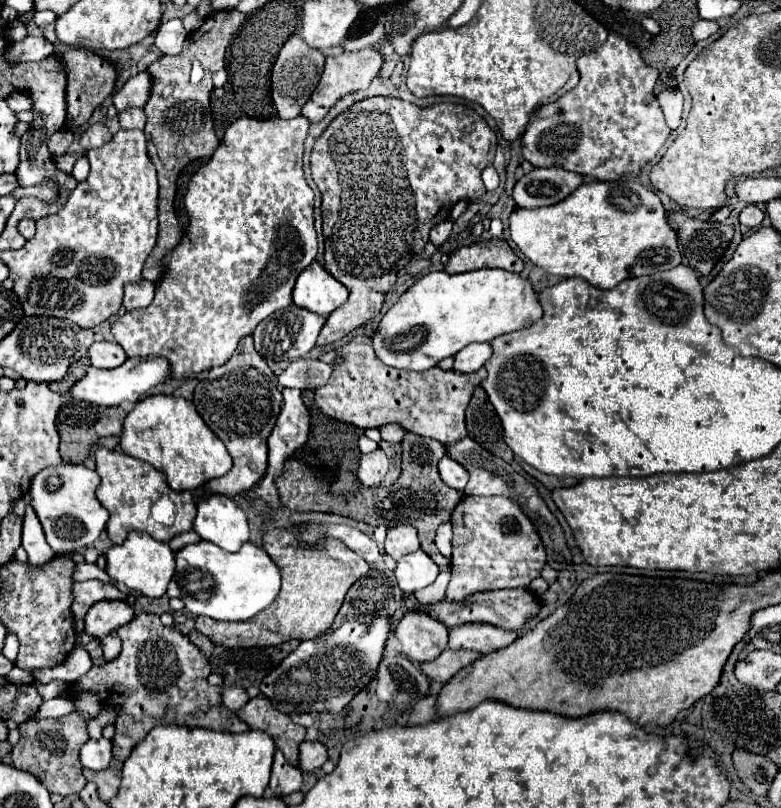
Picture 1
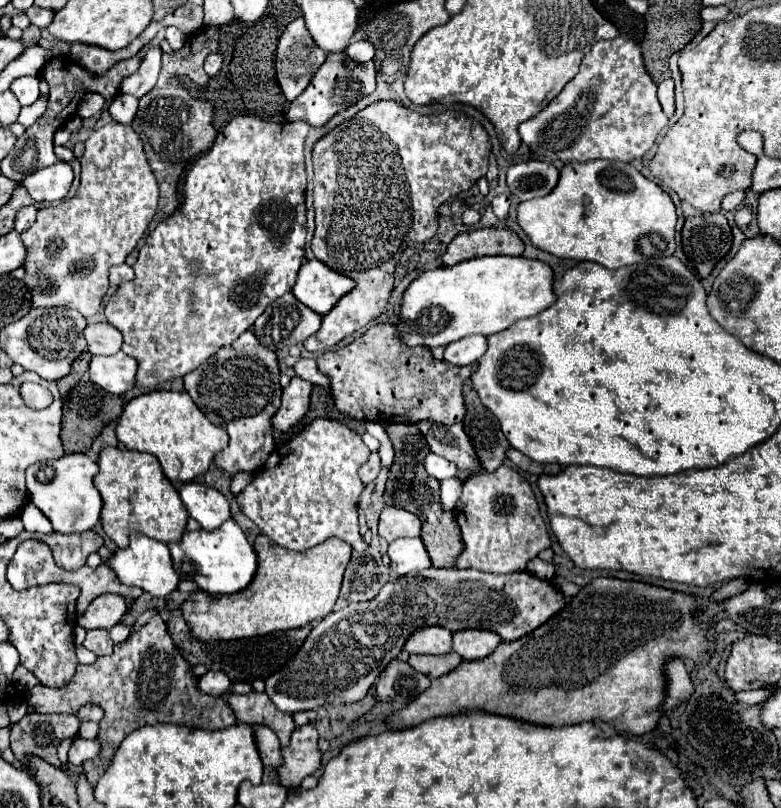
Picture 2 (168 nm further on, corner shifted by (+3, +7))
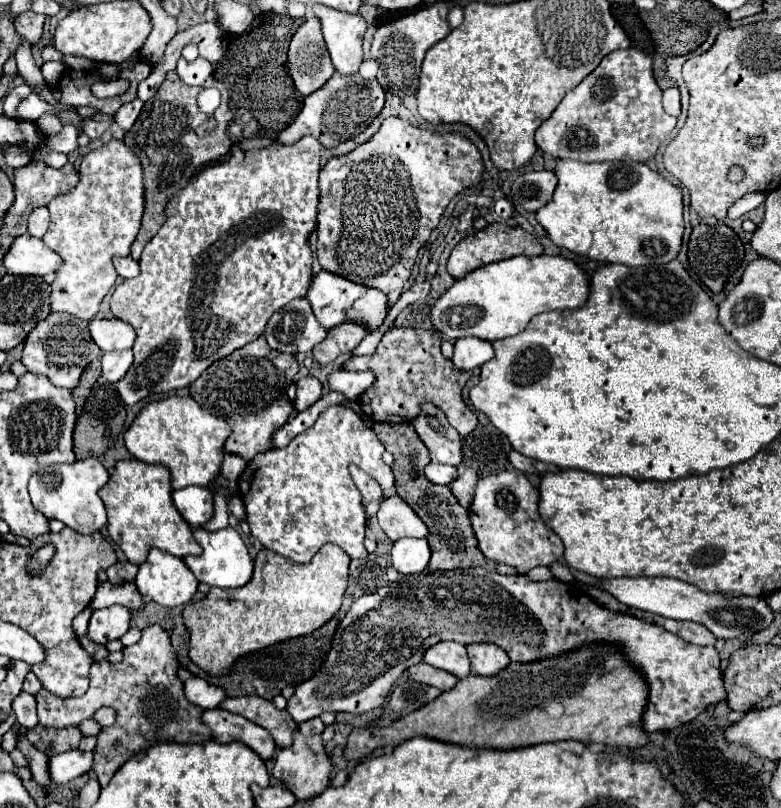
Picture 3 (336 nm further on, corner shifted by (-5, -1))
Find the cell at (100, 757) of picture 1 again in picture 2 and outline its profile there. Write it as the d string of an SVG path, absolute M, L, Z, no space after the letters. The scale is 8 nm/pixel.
M76 738L68 750L68 762L74 764L74 766L80 766L82 762L86 760L92 760L100 754L102 746L100 742L94 738L94 740L84 740L84 738Z

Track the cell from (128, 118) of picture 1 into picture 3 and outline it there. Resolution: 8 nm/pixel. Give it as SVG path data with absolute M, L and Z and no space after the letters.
M132 100L132 102L128 102L128 104L124 104L118 112L116 112L116 116L114 116L114 120L116 120L116 124L118 126L122 126L124 130L130 130L132 128L132 124L136 122L136 118L138 118L138 114L140 114L140 110L142 110L142 106L144 106L144 102L142 100Z

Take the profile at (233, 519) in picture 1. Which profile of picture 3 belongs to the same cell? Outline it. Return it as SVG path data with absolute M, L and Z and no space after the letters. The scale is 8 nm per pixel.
M182 488L172 492L172 500L176 510L182 518L192 526L198 528L212 518L214 502L210 488Z

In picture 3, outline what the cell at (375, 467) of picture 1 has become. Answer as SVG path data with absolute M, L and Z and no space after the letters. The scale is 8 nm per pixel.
M350 468L350 472L352 472L352 478L354 478L354 484L358 486L358 490L362 494L364 504L368 504L372 500L378 500L382 496L382 488L378 486L378 482L374 478L370 478L368 474L364 474L358 468Z

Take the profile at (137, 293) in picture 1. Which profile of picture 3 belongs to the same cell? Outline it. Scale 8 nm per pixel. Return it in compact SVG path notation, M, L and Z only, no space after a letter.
M114 256L112 262L114 262L114 268L116 268L116 272L118 272L120 278L134 278L140 272L138 262L132 260L130 256Z

